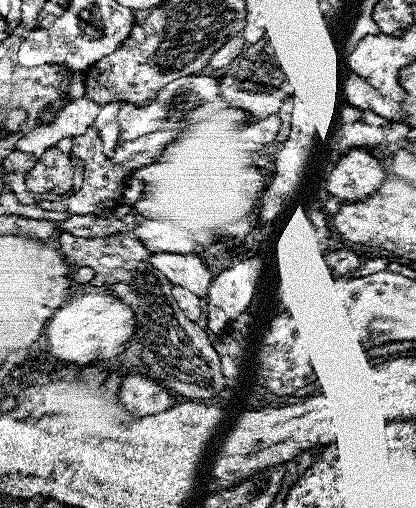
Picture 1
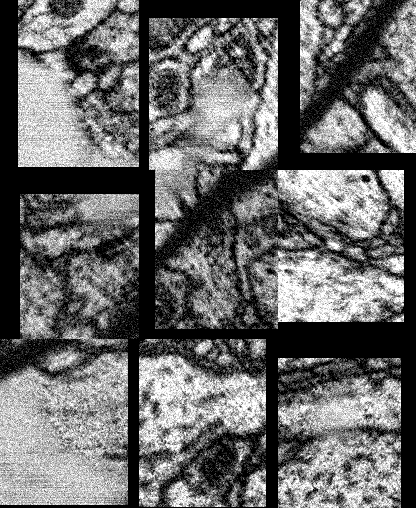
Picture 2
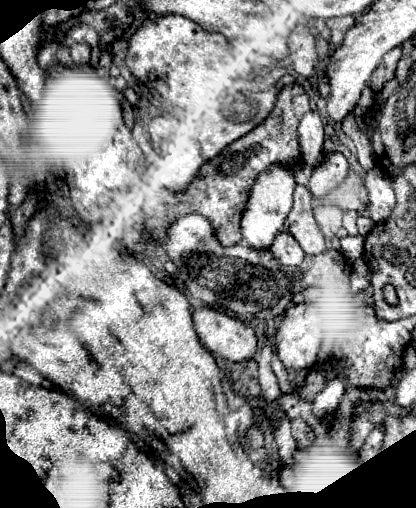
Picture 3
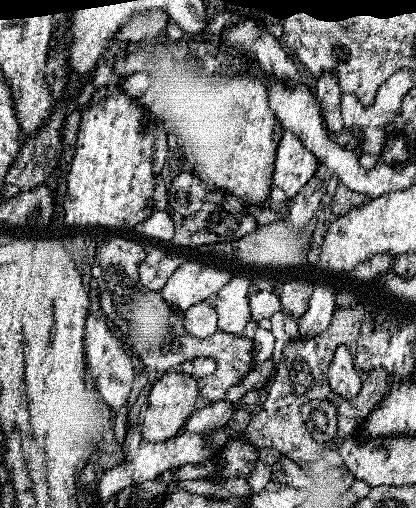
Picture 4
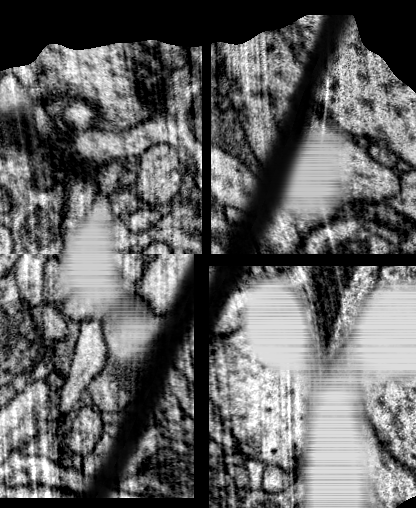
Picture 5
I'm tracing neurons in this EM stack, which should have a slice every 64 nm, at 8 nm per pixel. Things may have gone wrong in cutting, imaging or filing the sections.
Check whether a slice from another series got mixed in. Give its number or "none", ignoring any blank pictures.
none

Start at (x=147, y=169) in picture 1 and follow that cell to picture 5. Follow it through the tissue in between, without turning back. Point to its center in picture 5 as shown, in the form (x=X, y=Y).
(x=29, y=270)

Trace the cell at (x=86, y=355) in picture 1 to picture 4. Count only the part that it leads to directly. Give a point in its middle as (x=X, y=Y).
(x=168, y=403)

